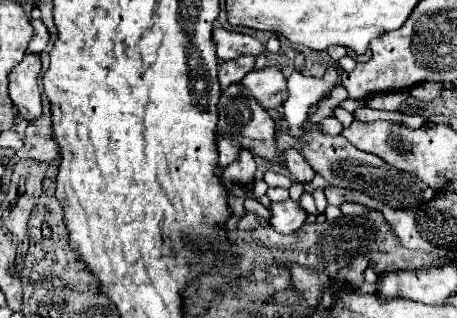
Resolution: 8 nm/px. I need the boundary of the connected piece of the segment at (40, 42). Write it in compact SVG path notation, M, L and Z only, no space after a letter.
M31 20L31 24L33 24L33 36L31 36L27 54L41 54L45 50L45 46L47 46L49 32L47 32L47 28L45 28L45 24L41 20Z

